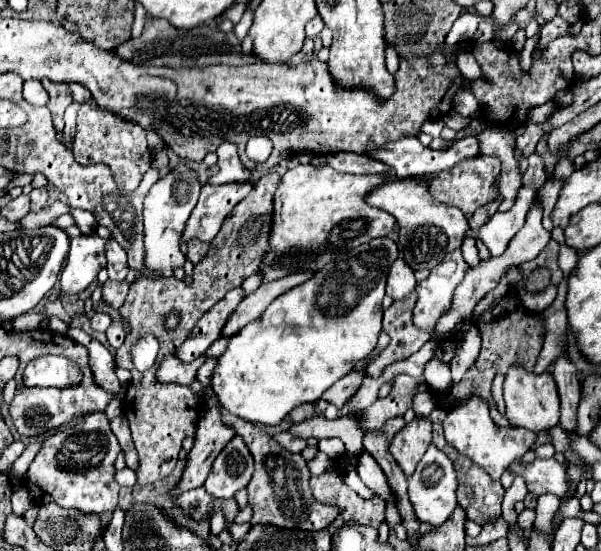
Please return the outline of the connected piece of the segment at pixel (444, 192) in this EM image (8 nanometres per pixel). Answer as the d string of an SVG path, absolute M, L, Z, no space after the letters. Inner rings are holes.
M478 156L478 158L472 158L472 160L464 160L460 162L458 166L454 166L452 170L446 170L446 172L440 172L436 174L436 180L432 182L432 190L430 194L442 202L442 204L448 204L448 206L456 206L464 212L466 218L470 218L474 214L476 208L492 202L496 198L496 192L492 188L494 180L498 178L500 174L500 160L498 158L490 158L490 156Z

